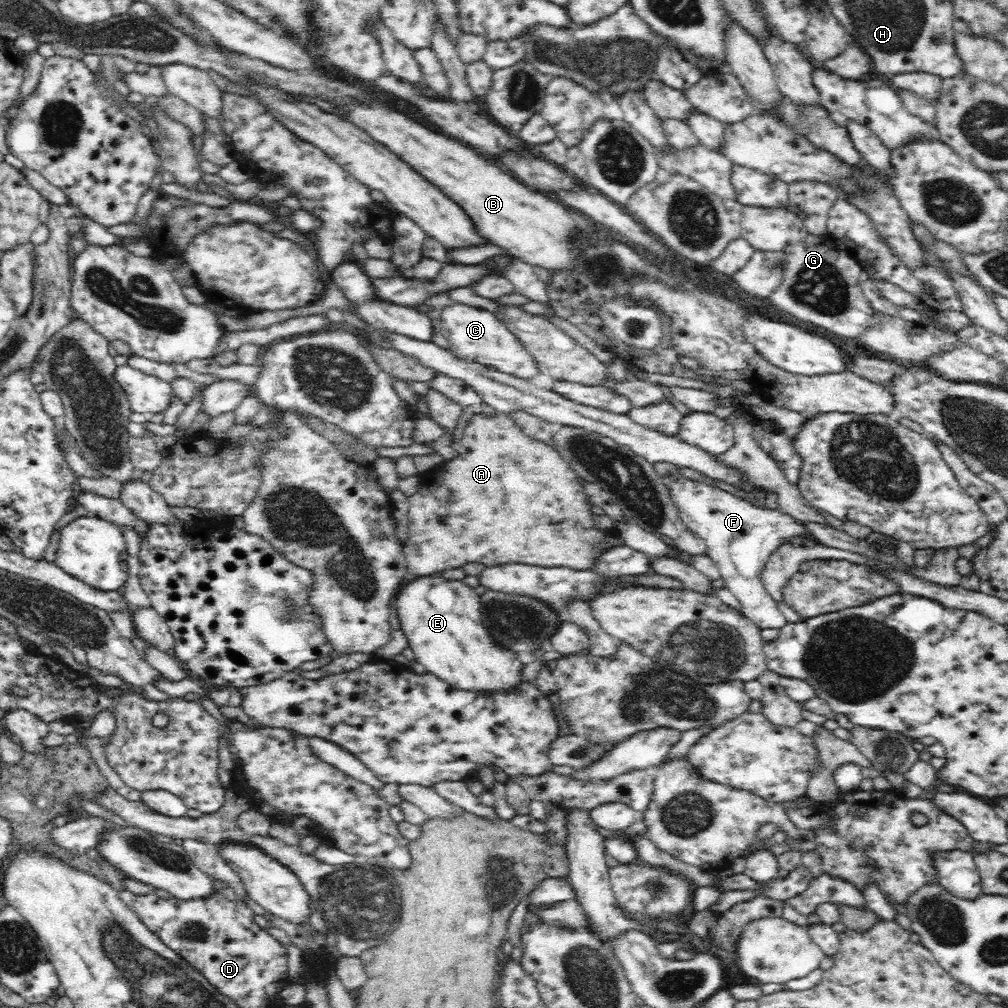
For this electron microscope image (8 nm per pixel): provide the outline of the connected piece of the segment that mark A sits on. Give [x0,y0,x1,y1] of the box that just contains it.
[390,413,610,632]

